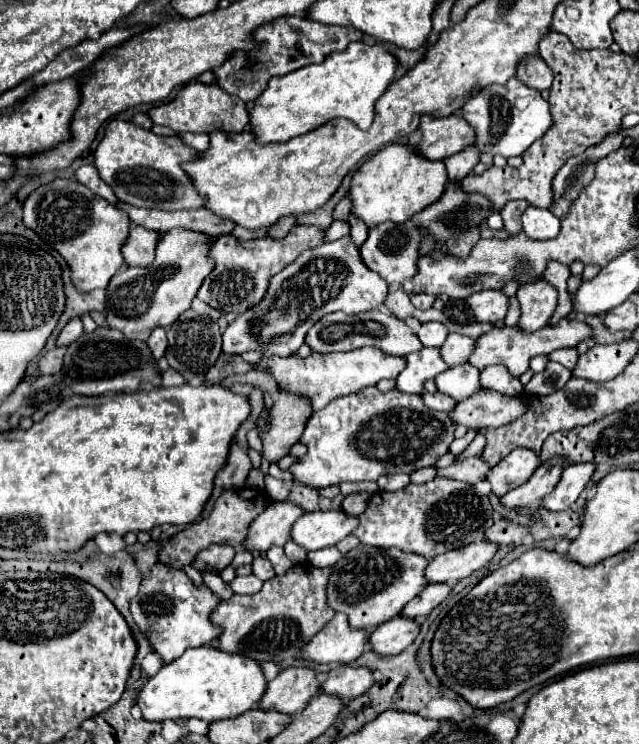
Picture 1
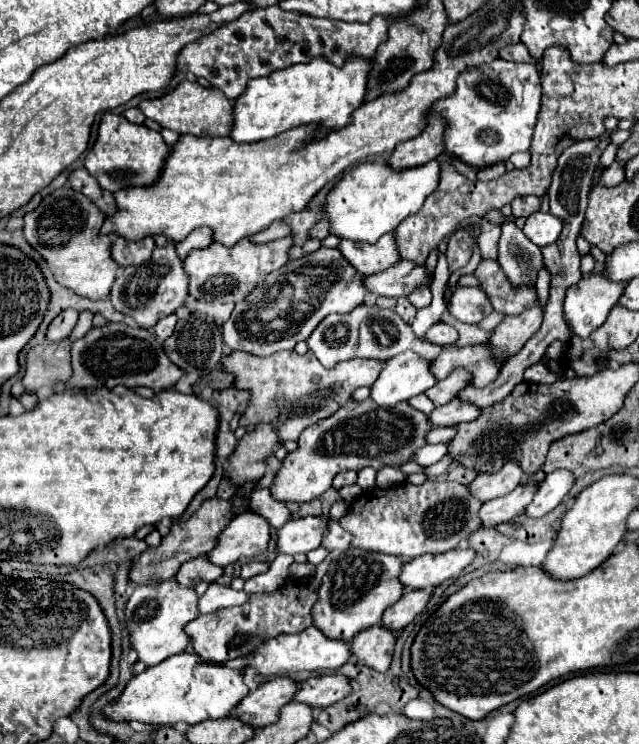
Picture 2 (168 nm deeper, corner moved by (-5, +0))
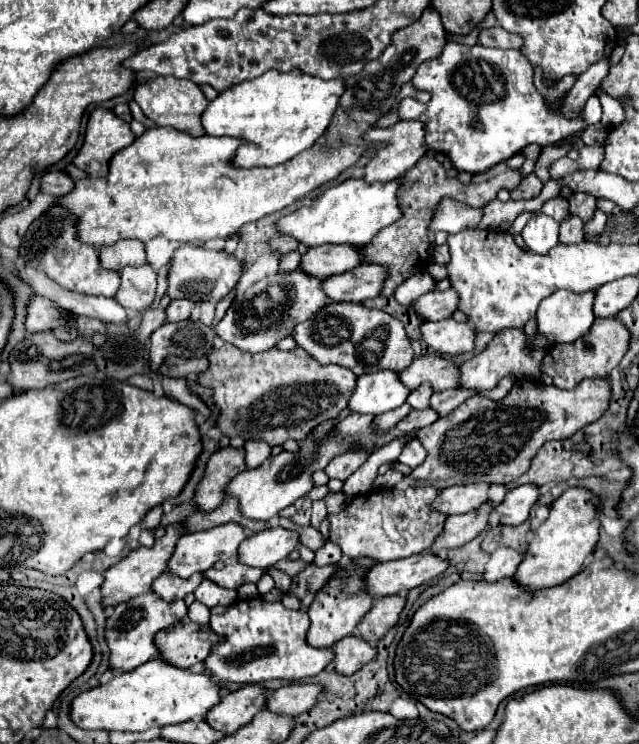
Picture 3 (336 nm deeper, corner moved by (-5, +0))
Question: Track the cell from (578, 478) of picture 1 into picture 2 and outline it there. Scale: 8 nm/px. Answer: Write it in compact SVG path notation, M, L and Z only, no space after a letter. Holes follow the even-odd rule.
M558 470L558 472L548 474L538 484L538 492L524 514L530 518L540 518L540 516L552 512L558 504L562 504L564 496L574 486L574 480L576 480L576 476L572 472L566 472L566 470Z

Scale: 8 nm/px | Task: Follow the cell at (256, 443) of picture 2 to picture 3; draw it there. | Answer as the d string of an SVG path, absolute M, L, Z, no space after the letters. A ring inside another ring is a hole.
M222 448L216 450L206 464L206 472L194 490L194 506L196 512L212 512L224 500L226 484L240 472L246 470L244 450L238 448Z

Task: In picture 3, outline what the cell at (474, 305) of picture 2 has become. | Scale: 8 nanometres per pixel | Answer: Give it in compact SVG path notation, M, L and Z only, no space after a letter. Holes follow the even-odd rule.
M448 288L444 292L428 292L426 296L420 296L414 300L414 306L410 306L422 320L446 320L452 316L458 304L458 294Z

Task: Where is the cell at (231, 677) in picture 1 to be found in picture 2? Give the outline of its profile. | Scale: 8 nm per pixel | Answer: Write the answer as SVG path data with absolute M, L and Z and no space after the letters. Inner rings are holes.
M182 652L134 676L120 700L106 708L106 716L112 720L138 720L150 726L174 726L178 722L198 724L230 716L246 694L250 694L250 688L244 684L242 670L226 664L206 664L206 660L194 656L194 652Z

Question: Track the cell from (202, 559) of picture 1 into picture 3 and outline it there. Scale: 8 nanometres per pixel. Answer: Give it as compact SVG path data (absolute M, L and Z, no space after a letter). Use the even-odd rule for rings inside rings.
M162 574L154 580L152 584L152 592L156 592L158 596L162 596L162 600L166 602L174 602L174 600L184 600L184 596L188 596L190 592L194 592L198 588L198 584L202 582L202 574L194 574L190 578L178 578L174 574Z

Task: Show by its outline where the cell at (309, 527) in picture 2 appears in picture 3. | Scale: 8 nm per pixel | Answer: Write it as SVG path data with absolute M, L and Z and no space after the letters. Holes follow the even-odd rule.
M270 528L246 538L240 544L238 562L256 568L270 568L278 560L288 558L288 554L298 546L298 534L284 528Z

